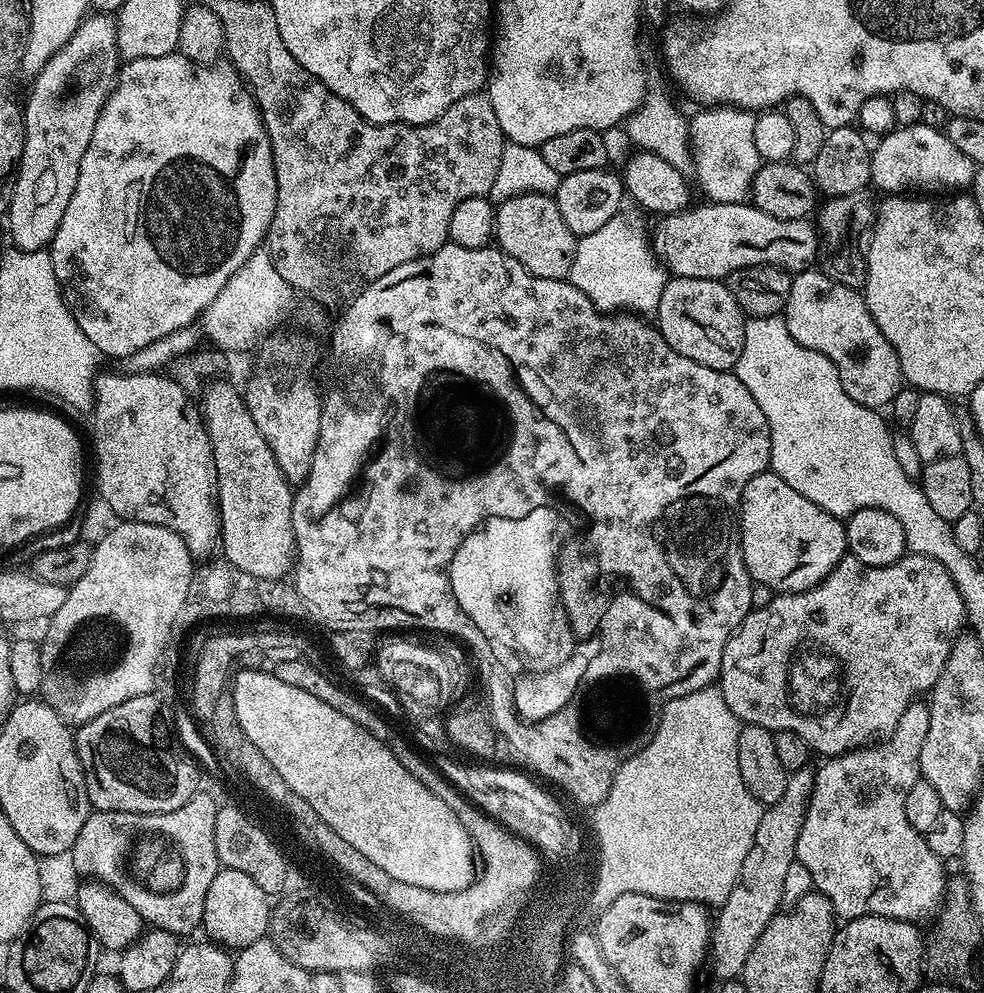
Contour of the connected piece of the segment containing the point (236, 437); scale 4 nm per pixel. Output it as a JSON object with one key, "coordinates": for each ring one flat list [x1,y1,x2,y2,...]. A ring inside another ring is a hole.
{"coordinates":[[213,382,202,393,202,415,212,443,214,466,218,470,222,556,239,569,246,570,256,581,283,580,293,571,296,563,296,539,292,521,294,488,282,470,278,470,278,462,274,462,274,454,270,446,266,446,266,438,258,434,258,426,254,426,254,418,250,418,243,395,234,385,224,383]]}

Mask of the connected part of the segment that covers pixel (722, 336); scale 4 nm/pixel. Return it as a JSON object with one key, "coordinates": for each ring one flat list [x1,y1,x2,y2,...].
{"coordinates":[[672,276,664,285,654,316,660,333,678,354,702,362,702,366,710,366,710,370,735,369,738,358,742,358,746,317,738,302,734,302,734,294,730,294,727,283]]}

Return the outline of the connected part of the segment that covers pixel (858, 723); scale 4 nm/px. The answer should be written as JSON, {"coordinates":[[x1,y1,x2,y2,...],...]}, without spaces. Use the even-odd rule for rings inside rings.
{"coordinates":[[848,554,834,566,834,570,830,570,830,574,821,584,815,584,805,592,776,594,771,599,769,604,764,604,761,608,760,605,753,607,735,634,726,642,718,687,722,698,726,698,726,706,730,706,733,714,744,724,757,724,763,728,792,732,802,738,813,753,821,752,821,757,824,758,840,756,851,749,865,747,873,738,891,733,902,714,914,702,914,698,919,697,916,695,919,692,931,693,938,674,942,674,942,666,950,654,952,643,963,629,960,627,965,627,966,624,964,599,962,594,958,594,958,586,954,586,954,578,950,578,946,566,942,566,942,562,934,562,934,558,915,554,906,554,890,566,866,566,858,562,858,558]]}

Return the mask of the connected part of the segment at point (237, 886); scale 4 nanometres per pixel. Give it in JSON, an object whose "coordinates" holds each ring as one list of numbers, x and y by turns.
{"coordinates":[[221,867,214,882,210,882,210,890,206,890,202,932,208,935,205,937,211,943,219,944,225,950,239,950,250,946,250,942,258,942,268,936,272,909,269,893,264,892,262,886,250,878,250,874]]}

